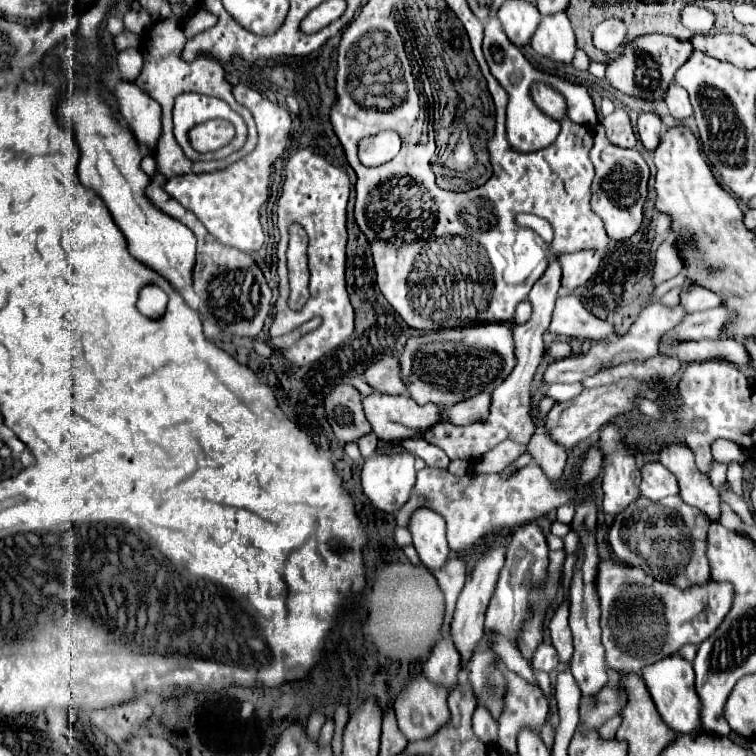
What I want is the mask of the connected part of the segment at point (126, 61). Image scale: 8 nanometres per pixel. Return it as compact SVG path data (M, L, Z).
M127 48L127 50L119 52L117 64L119 64L119 74L121 74L121 78L133 82L133 80L137 78L137 74L141 72L141 66L143 66L141 50L139 50L139 48Z

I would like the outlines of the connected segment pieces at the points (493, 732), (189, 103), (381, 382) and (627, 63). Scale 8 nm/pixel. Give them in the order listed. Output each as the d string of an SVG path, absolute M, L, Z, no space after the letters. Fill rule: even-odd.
M477 706L473 714L473 730L477 738L481 738L483 744L495 744L497 742L497 722L489 718L489 712L483 706Z
M183 93L180 94L173 108L173 124L175 140L179 142L179 146L183 148L185 156L189 160L219 160L227 154L231 154L233 150L239 150L245 142L245 134L239 134L239 114L235 114L227 102L218 98L209 98L209 96L198 93ZM211 118L225 118L235 126L235 138L221 150L217 152L207 152L207 154L197 154L187 138L187 132L201 124L207 122Z
M383 356L365 370L365 382L385 394L403 394L405 386L399 378L399 362L395 356Z
M647 34L639 36L623 46L623 52L619 58L607 64L607 80L621 92L631 94L631 96L641 96L641 98L663 98L669 82L673 80L675 72L679 66L683 66L693 52L693 46L689 40L677 40L673 36L663 36L663 34Z

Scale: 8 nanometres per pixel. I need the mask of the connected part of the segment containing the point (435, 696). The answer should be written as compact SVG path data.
M427 678L409 682L401 698L397 698L395 714L399 730L409 742L427 740L449 724L451 712L447 706L447 690L433 686Z

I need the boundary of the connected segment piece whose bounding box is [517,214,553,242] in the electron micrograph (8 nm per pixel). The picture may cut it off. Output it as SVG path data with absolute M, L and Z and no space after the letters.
M519 214L517 216L517 224L521 224L521 226L525 226L525 228L531 228L531 230L535 230L543 240L551 240L553 238L553 228L549 226L549 222L545 222L543 218L539 218L539 216L531 216L531 214Z

